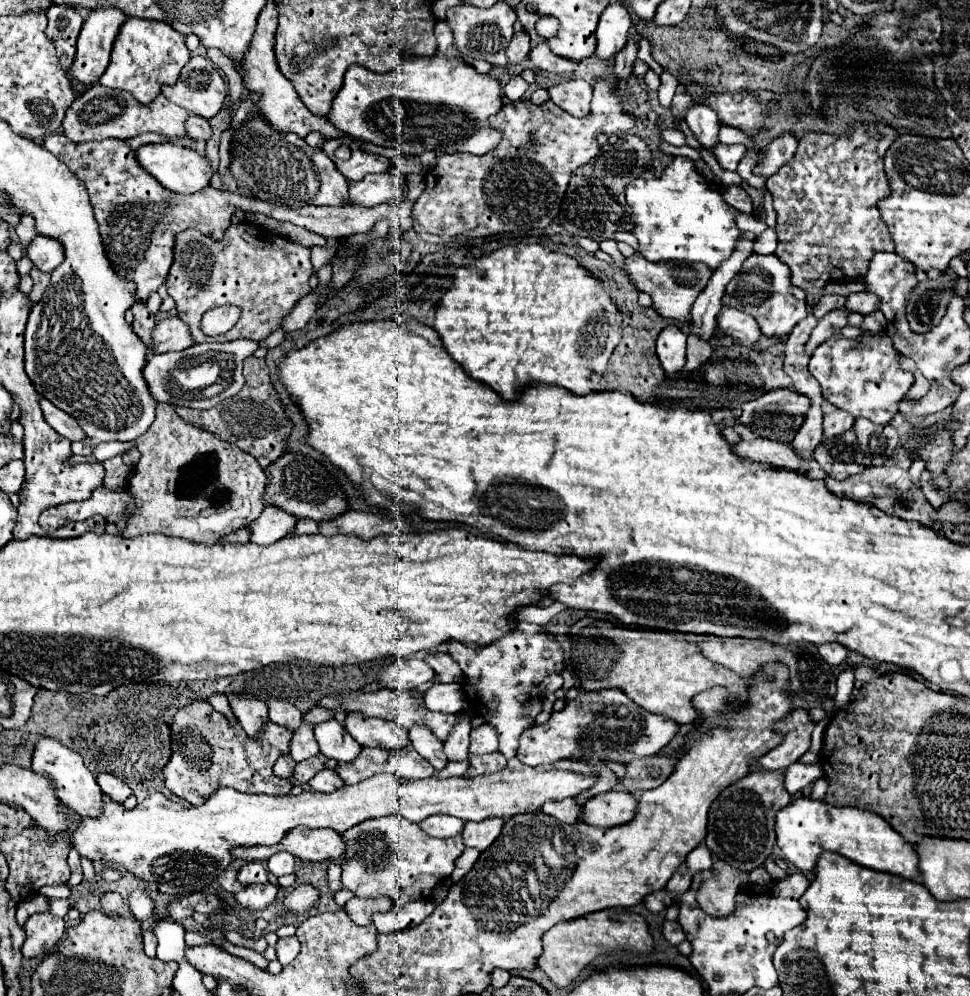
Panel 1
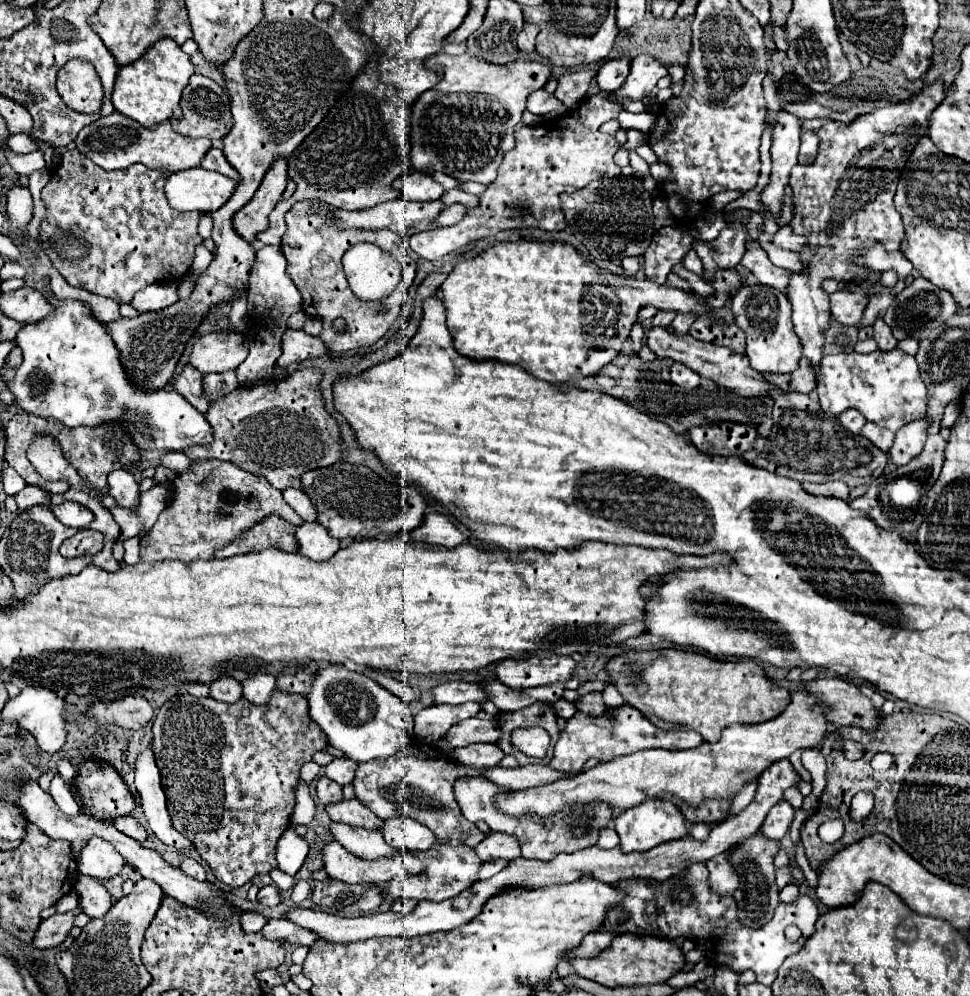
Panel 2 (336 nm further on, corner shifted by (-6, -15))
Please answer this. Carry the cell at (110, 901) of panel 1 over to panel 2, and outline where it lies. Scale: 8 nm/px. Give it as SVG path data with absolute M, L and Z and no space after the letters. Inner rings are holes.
M79 875L79 881L77 881L75 889L81 895L83 913L87 913L89 917L105 917L107 915L113 901L111 901L109 891L101 883L97 883L97 879Z

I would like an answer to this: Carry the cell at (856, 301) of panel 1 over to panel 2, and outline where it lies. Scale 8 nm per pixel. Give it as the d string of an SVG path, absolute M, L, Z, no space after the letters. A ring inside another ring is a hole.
M877 319L877 321L875 321L873 331L875 331L873 339L879 343L879 349L881 349L881 351L891 351L891 349L895 349L897 339L893 337L889 325L887 325L883 319Z

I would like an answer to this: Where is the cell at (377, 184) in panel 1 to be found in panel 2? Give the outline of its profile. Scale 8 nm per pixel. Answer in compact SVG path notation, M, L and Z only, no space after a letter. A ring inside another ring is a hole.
M409 171L407 175L399 177L393 181L393 189L411 201L437 201L445 189L431 179L429 173L419 173L419 171Z

